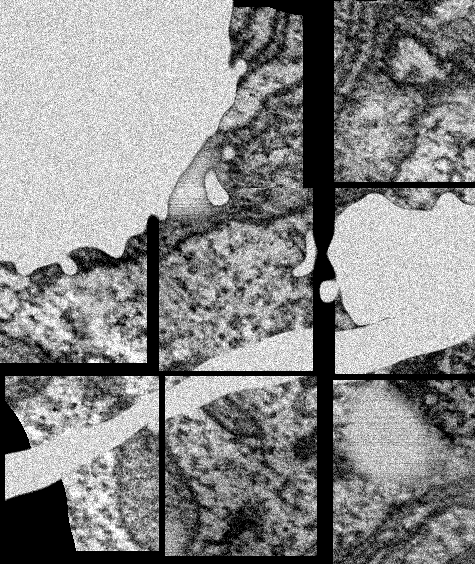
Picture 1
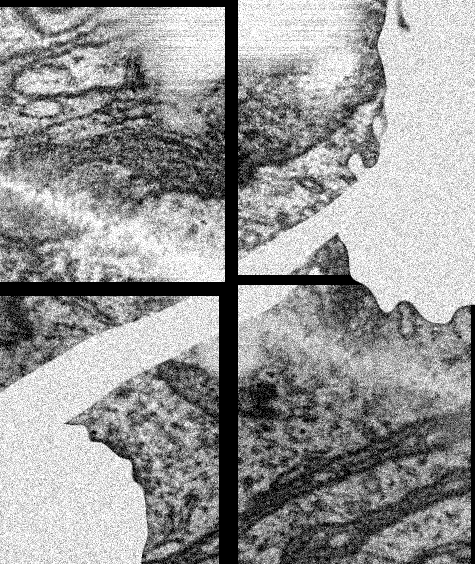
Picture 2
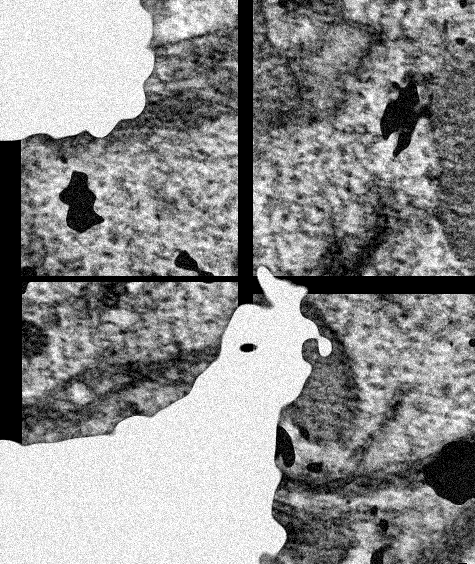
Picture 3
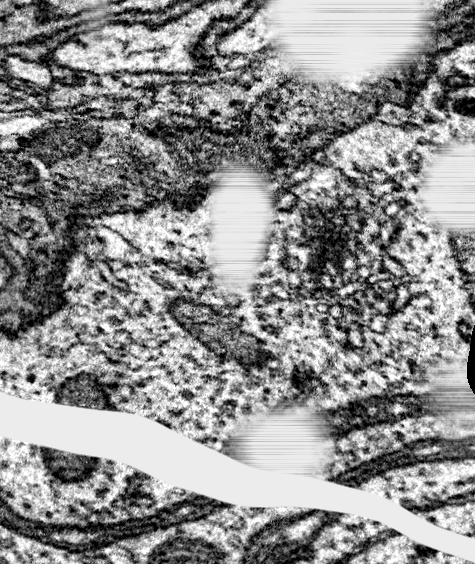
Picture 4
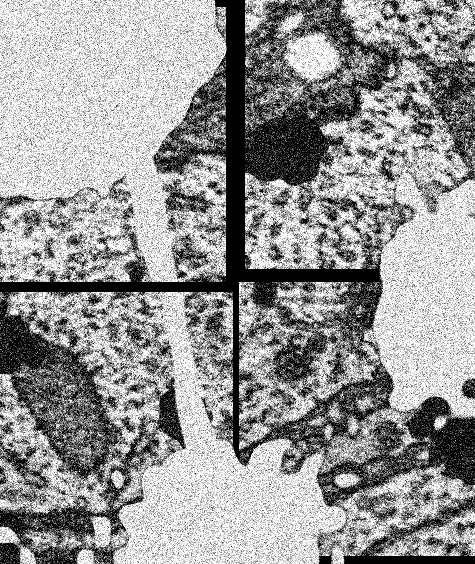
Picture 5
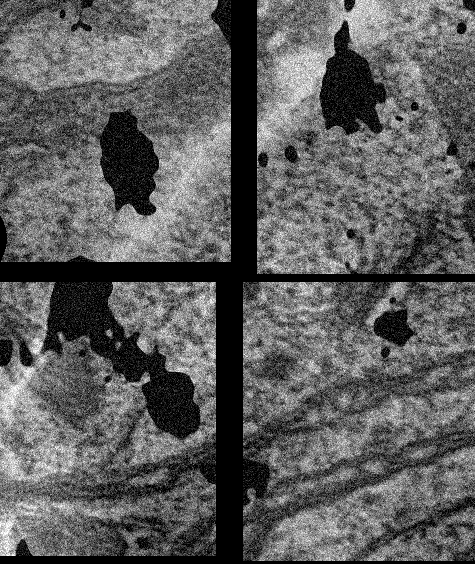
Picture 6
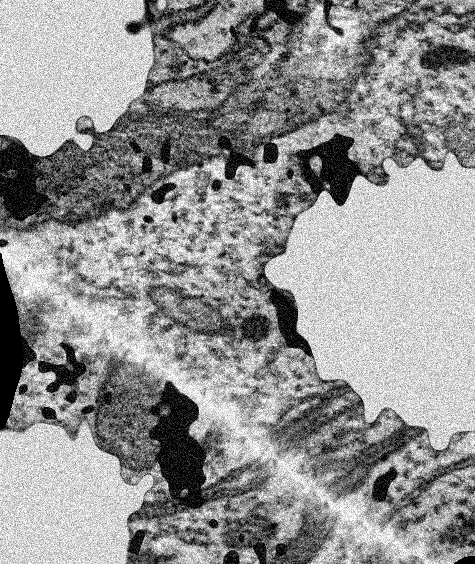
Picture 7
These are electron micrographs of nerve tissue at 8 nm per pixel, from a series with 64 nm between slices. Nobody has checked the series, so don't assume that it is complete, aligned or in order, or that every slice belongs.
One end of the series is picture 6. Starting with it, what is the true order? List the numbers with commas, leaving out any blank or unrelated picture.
6, 5, 3, 1, 7, 2, 4

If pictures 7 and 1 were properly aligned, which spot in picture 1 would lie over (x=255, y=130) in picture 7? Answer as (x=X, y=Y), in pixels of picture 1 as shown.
(x=287, y=204)

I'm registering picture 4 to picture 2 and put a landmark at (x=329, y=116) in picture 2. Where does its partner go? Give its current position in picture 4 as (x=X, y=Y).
(x=353, y=102)

